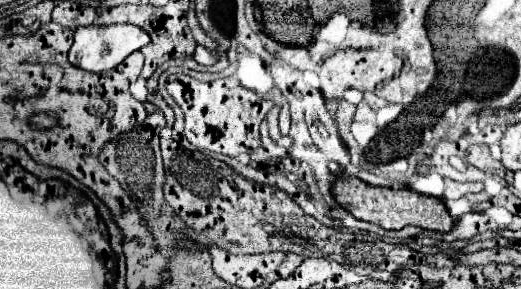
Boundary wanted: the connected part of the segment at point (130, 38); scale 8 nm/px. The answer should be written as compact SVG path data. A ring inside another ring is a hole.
M113 24L113 26L87 26L75 30L75 42L69 50L69 62L87 72L105 72L121 64L131 52L141 50L149 44L149 34L131 24Z

